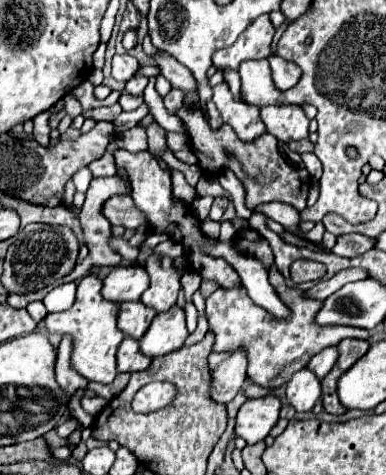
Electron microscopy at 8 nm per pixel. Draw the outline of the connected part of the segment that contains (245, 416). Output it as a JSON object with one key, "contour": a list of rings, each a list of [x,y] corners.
{"contour":[[[264,396],[258,400],[246,400],[236,416],[236,436],[248,444],[264,440],[278,422],[280,400],[276,396]]]}

